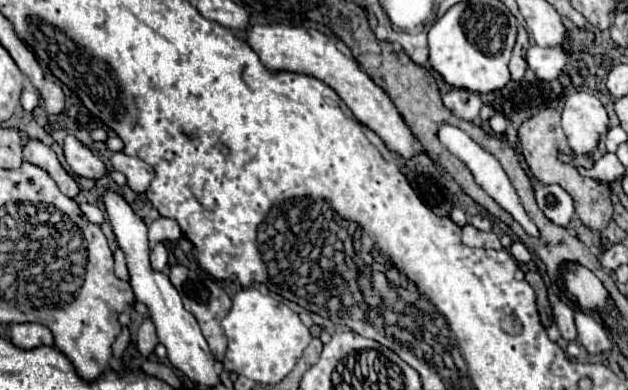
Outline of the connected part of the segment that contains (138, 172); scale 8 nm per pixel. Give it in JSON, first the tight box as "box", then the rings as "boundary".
{"box":[112,152,154,194],"boundary":[[[116,152],[112,156],[112,166],[114,166],[114,170],[122,172],[128,178],[128,186],[140,194],[148,190],[152,178],[154,178],[152,166],[148,166],[144,160],[136,158],[136,156],[128,156],[124,152]]]}

